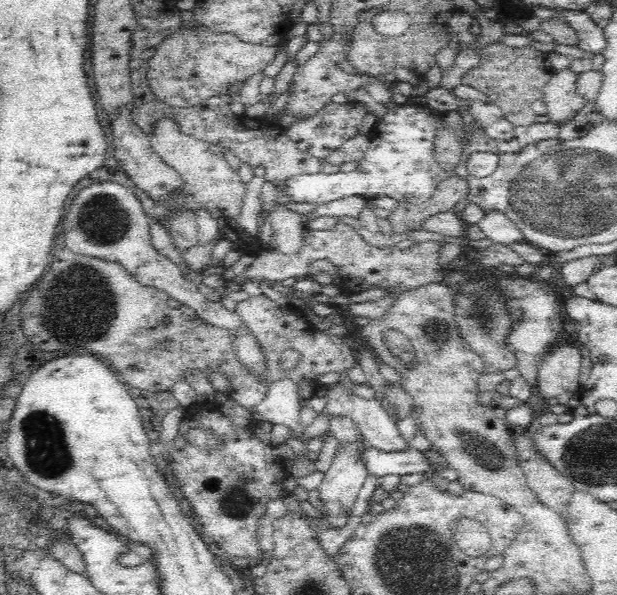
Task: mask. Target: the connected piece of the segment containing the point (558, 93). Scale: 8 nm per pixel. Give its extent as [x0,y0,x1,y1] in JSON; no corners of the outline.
[543,68,588,122]

